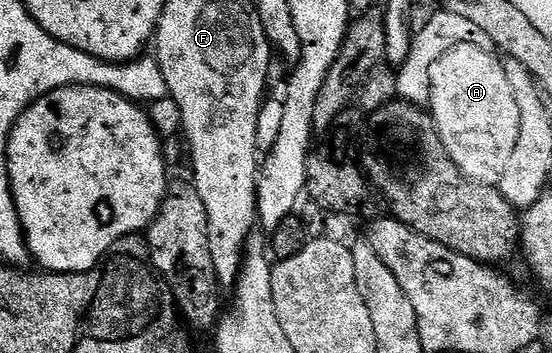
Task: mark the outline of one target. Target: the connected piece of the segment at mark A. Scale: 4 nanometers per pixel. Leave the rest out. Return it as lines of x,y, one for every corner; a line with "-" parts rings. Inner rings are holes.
460,44
433,64
429,81
432,122
448,158
469,181
499,186
520,130
518,99
514,99
501,58
480,46

